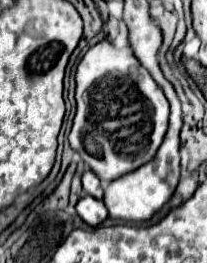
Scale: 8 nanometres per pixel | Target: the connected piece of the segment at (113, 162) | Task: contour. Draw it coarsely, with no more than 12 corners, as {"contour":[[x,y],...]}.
{"contour":[[129,47],[75,73],[73,151],[109,183],[149,163],[169,103]]}

